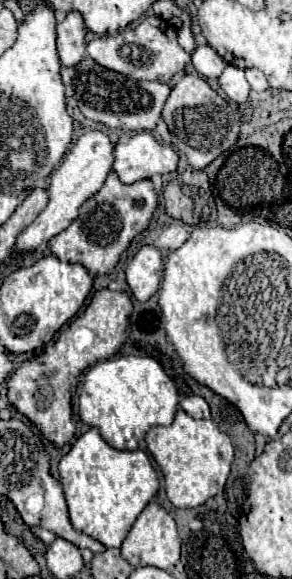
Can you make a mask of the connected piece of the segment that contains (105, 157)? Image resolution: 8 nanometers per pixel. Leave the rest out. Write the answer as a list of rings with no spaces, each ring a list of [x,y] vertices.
[[[88,130],[84,132],[74,146],[70,148],[70,152],[64,156],[64,162],[58,166],[58,170],[52,172],[50,176],[50,186],[48,186],[48,194],[50,194],[50,202],[44,208],[44,212],[28,226],[24,228],[18,238],[16,238],[16,254],[22,252],[34,252],[36,248],[40,248],[42,244],[48,244],[50,238],[54,238],[56,234],[60,234],[62,230],[66,230],[72,220],[78,216],[80,206],[94,196],[100,186],[104,184],[108,172],[112,170],[114,164],[114,144],[110,142],[108,134],[100,132],[100,130]]]

